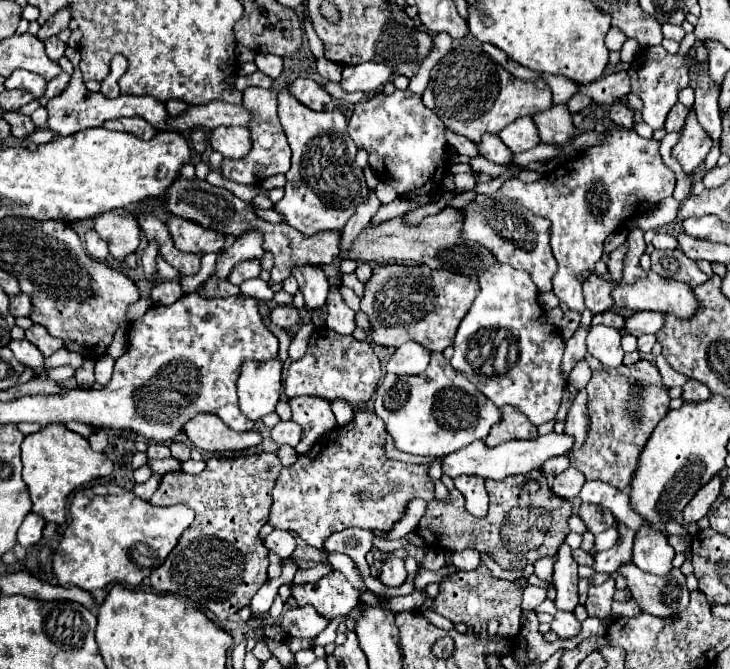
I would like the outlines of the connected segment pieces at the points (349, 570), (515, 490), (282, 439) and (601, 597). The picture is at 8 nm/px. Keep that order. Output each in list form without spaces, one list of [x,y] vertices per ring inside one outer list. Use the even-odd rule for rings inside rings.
[[[326,551],[326,559],[328,559],[328,563],[330,563],[334,569],[340,569],[340,573],[344,573],[346,579],[348,579],[358,591],[366,589],[364,583],[362,583],[362,579],[360,579],[360,575],[358,575],[356,563],[354,563],[348,555],[344,555],[344,553],[328,553],[328,551]]]
[[[536,471],[536,481],[540,485],[536,493],[520,491],[526,479],[526,475],[512,475],[504,481],[486,481],[490,497],[486,517],[472,517],[464,509],[464,497],[456,489],[450,491],[446,501],[428,501],[426,513],[418,525],[418,535],[428,543],[428,547],[444,551],[476,549],[486,553],[502,569],[524,569],[528,563],[534,563],[540,557],[554,557],[564,543],[564,537],[570,533],[566,521],[574,515],[572,503],[552,493],[542,471]]]
[[[280,421],[274,429],[272,429],[272,439],[278,443],[278,445],[290,445],[290,447],[296,447],[296,443],[300,441],[300,427],[296,427],[294,421]]]
[[[608,579],[602,585],[590,585],[588,589],[588,599],[584,603],[586,611],[590,617],[604,619],[610,615],[610,605],[612,605],[612,595],[614,595],[614,579]]]

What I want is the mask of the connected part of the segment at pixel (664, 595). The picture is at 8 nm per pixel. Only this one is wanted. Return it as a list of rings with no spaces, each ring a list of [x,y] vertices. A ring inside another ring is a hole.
[[[628,561],[618,569],[618,573],[626,579],[632,597],[638,601],[642,611],[654,617],[670,617],[688,607],[690,591],[686,589],[680,569],[672,569],[668,575],[656,577]]]

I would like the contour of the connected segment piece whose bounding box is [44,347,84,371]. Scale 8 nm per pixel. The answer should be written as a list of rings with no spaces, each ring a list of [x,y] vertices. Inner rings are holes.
[[[62,347],[62,349],[56,351],[54,355],[46,357],[46,361],[44,361],[44,371],[50,371],[50,369],[62,367],[62,365],[72,365],[74,369],[78,369],[78,367],[82,365],[82,361],[84,361],[82,355],[76,355],[76,353],[72,353],[72,351],[68,351],[68,349]]]

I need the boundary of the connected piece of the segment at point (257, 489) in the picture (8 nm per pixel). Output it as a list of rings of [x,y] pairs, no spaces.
[[[260,453],[260,455],[234,457],[234,459],[212,457],[208,459],[200,475],[186,475],[182,471],[166,473],[160,481],[160,487],[152,495],[150,503],[156,507],[176,505],[176,503],[188,505],[190,509],[194,509],[196,519],[188,527],[188,531],[184,531],[184,535],[180,537],[180,543],[176,545],[176,551],[168,555],[166,563],[160,565],[156,571],[152,571],[150,583],[154,591],[172,593],[172,595],[184,593],[186,599],[200,601],[208,611],[212,611],[222,621],[234,615],[236,611],[240,611],[242,607],[246,607],[250,599],[256,595],[256,591],[268,581],[268,565],[270,565],[268,551],[262,545],[262,539],[258,533],[260,533],[260,527],[268,521],[268,513],[272,505],[270,491],[274,487],[274,481],[280,469],[282,469],[280,459],[274,453]]]

